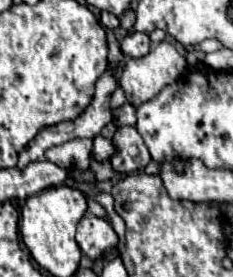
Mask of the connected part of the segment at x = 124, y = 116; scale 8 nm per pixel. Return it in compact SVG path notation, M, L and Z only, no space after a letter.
M125 103L123 107L115 109L113 111L113 119L119 123L119 125L135 125L135 107Z

